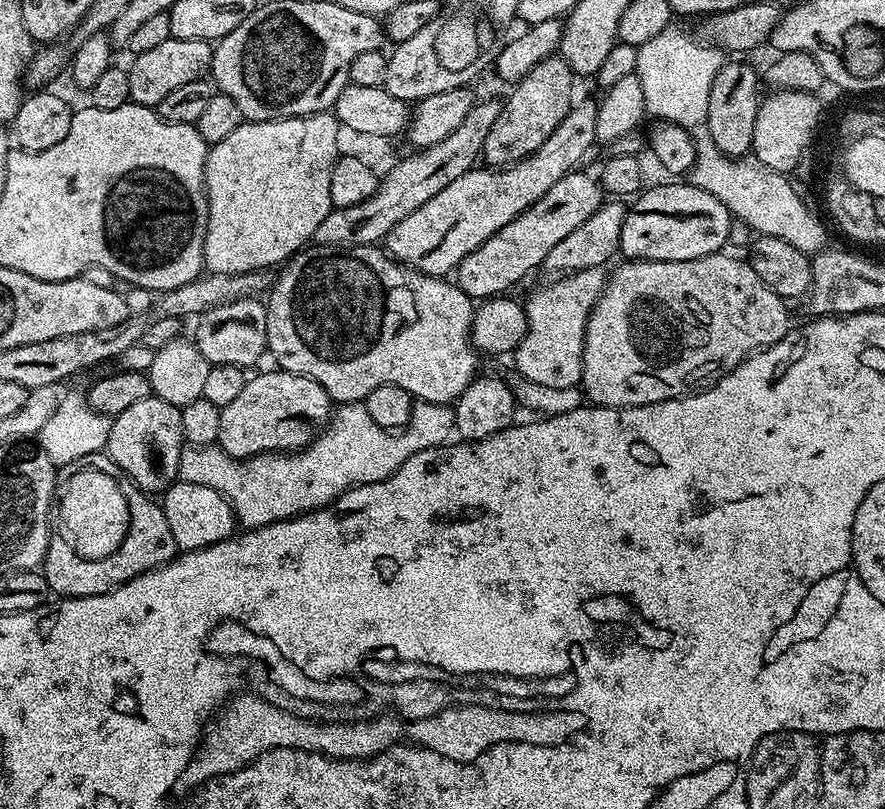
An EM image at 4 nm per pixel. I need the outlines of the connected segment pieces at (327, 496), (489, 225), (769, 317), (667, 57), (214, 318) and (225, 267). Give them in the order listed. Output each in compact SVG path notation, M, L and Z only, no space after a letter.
M363 403L341 404L333 411L320 435L305 448L291 454L261 452L260 455L250 456L247 460L235 460L219 446L188 446L180 456L178 476L179 479L191 484L210 486L210 490L218 490L218 494L222 494L222 498L230 502L241 529L261 528L279 520L293 520L295 516L303 516L305 512L314 512L317 508L325 508L341 494L349 492L360 484L382 482L390 478L402 467L406 458L414 458L414 454L422 450L441 447L451 437L448 435L453 435L455 427L455 411L447 404L413 403L408 423L399 430L378 426L378 422L374 422L374 418L366 414Z
M577 103L562 118L562 122L542 142L535 156L527 156L516 164L503 168L477 166L471 172L462 174L462 178L454 178L446 190L438 190L430 202L418 206L414 214L402 218L394 230L384 237L382 244L389 256L401 264L425 272L428 276L447 277L455 270L486 238L490 238L506 222L518 218L542 194L551 190L556 182L568 172L577 171L581 167L580 159L591 150L596 138L597 105Z
M723 251L711 252L709 256L694 258L693 260L634 260L624 262L621 268L616 268L607 277L604 292L598 298L590 318L586 322L584 335L584 353L582 354L582 374L580 384L589 396L593 405L601 408L637 408L647 404L657 404L663 400L679 400L689 395L690 390L711 388L723 378L726 372L735 370L743 360L749 356L776 344L790 331L788 324L788 308L783 296L774 294L758 274L754 274L752 265L747 259L736 256L724 256Z
M669 26L666 30L662 30L662 34L654 34L654 38L650 38L650 42L641 44L635 49L636 68L634 68L634 74L642 82L644 111L649 117L672 120L678 126L689 130L703 129L708 118L710 86L714 82L718 70L725 64L726 56L721 49L701 42L695 35L693 35L694 37L687 36L682 29L676 27Z
M247 296L214 306L199 317L194 342L198 350L207 358L209 365L238 366L245 370L260 360L260 355L268 352L266 318L268 309L263 299Z
M316 112L313 116L291 116L285 120L254 120L241 122L238 130L222 142L211 145L208 149L206 166L204 167L204 192L208 196L208 229L204 239L204 266L209 273L242 274L243 272L258 272L261 270L275 269L285 261L296 255L315 237L318 226L322 226L322 218L332 211L334 205L330 198L330 174L334 170L338 159L336 152L336 139L342 135L342 129L335 115L328 112Z

